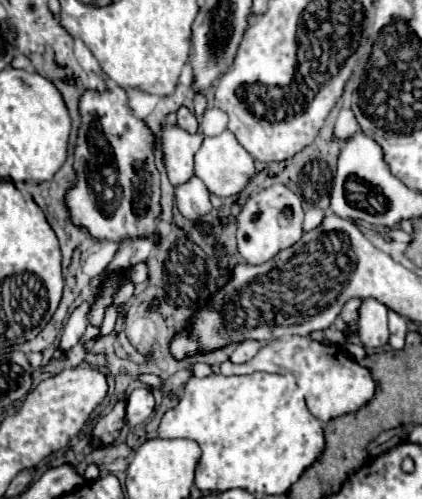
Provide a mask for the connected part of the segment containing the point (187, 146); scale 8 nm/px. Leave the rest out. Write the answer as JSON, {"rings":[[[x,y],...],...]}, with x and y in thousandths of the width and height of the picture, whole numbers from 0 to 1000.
{"rings":[[[429,255],[386,259],[386,323],[410,375],[424,375],[424,367],[443,367],[443,359],[453,359],[457,311],[476,295],[481,279],[483,269],[476,265],[453,271]]]}

